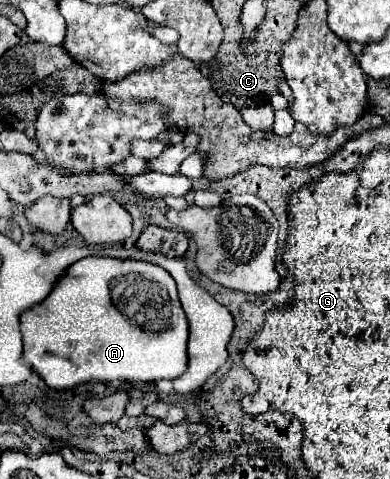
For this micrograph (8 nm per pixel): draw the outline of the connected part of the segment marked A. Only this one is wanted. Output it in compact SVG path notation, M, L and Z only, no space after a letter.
M85 257L73 263L67 273L57 281L55 289L49 293L45 301L21 313L21 335L23 335L23 359L33 367L49 387L53 389L69 389L87 381L139 381L139 383L153 383L157 379L175 379L185 373L187 369L187 317L177 297L177 287L173 277L159 265L151 265L147 261L119 261L111 257Z

